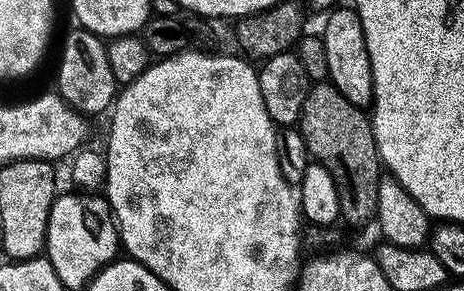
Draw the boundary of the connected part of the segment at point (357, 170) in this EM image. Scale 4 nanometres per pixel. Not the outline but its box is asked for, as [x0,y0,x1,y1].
[297,81,381,227]

